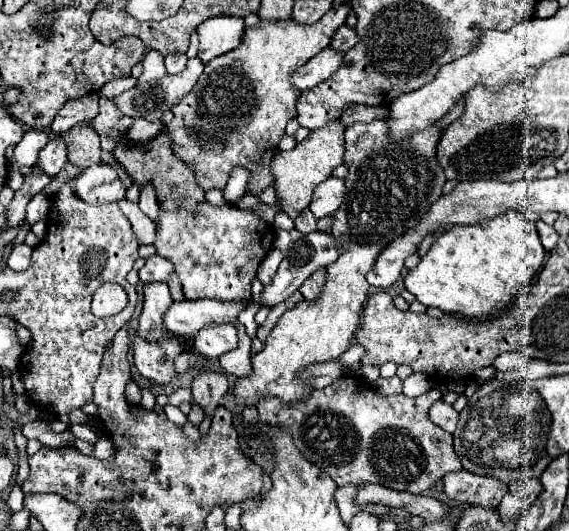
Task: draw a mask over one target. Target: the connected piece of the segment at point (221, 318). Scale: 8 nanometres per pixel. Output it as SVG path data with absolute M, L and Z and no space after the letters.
M197 299L197 301L179 301L171 303L165 313L167 331L181 339L195 337L205 325L223 325L235 323L239 311L253 305L253 299L241 301L215 301L215 299Z

